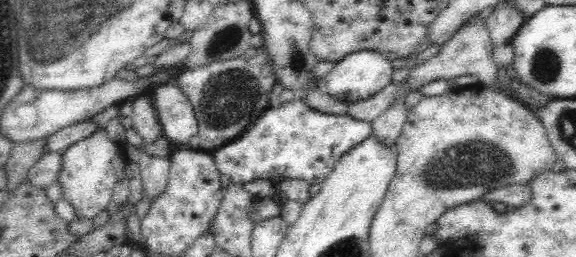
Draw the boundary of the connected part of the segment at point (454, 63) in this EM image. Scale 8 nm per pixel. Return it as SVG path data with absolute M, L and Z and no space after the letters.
M484 19L476 20L474 23L464 26L457 34L452 35L452 37L444 43L443 50L437 56L422 65L416 66L406 80L408 80L408 84L410 84L412 91L415 91L418 90L423 84L434 79L452 79L462 77L462 75L474 75L474 77L478 77L478 83L482 86L489 87L492 91L497 91L500 94L504 94L504 96L508 96L508 98L514 101L521 101L520 99L517 99L512 92L508 92L508 90L502 86L502 77L504 75L502 74L502 69L500 69L500 66L498 66L498 64L494 61L493 47L491 46L488 32L485 30Z

